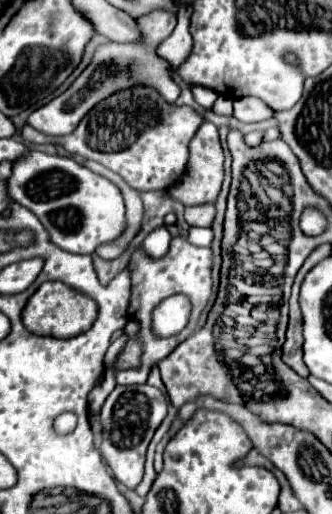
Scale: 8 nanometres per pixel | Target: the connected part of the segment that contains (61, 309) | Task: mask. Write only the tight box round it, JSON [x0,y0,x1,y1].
[23,282,97,338]

